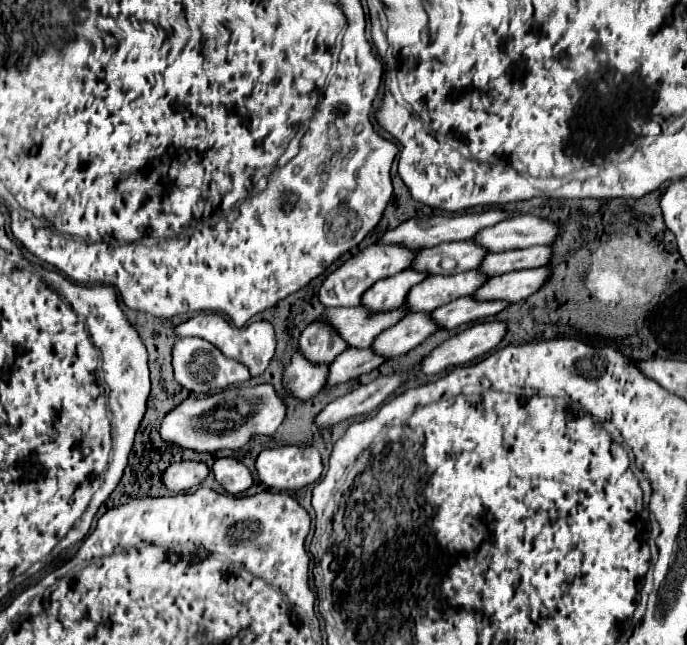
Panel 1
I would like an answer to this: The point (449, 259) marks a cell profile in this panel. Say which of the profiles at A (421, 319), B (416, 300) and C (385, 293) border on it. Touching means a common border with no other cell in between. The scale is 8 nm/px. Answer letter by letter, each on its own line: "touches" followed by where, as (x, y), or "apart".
A: apart
B: touches (452, 274)
C: touches (420, 270)

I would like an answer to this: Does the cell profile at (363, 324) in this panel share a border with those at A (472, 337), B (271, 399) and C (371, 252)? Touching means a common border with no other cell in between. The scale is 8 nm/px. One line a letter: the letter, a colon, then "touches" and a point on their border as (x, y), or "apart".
A: apart
B: apart
C: touches (343, 306)

